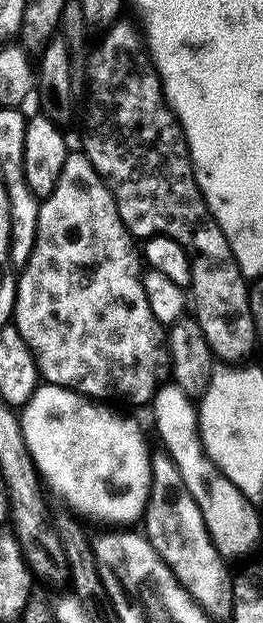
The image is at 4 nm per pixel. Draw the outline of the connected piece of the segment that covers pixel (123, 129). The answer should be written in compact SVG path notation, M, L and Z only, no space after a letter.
M115 21L109 26L105 28L106 36L103 37L102 40L99 41L98 44L93 44L92 50L89 52L88 55L88 96L90 95L90 128L86 131L86 147L84 147L84 153L89 159L92 161L92 165L96 169L96 173L98 174L101 179L106 182L106 188L110 190L112 197L116 203L116 209L120 213L120 217L122 218L122 223L126 227L127 231L130 232L131 236L139 237L138 235L142 235L141 237L149 237L151 235L167 235L172 241L176 241L186 250L186 254L190 256L190 283L238 283L241 281L244 276L242 272L238 268L238 264L230 261L231 260L231 253L230 253L230 246L228 245L226 238L224 237L222 231L219 229L218 224L208 218L208 212L206 209L206 202L204 201L204 197L202 196L202 191L198 187L198 181L196 178L196 172L194 170L193 163L190 162L190 146L186 144L186 134L182 132L182 127L178 124L178 116L174 114L174 110L170 108L170 104L166 102L166 95L162 91L162 78L158 76L158 70L154 67L154 60L150 57L150 52L146 46L146 40L144 38L143 32L141 30L138 31L136 28L133 27L130 23L122 23L123 21Z

